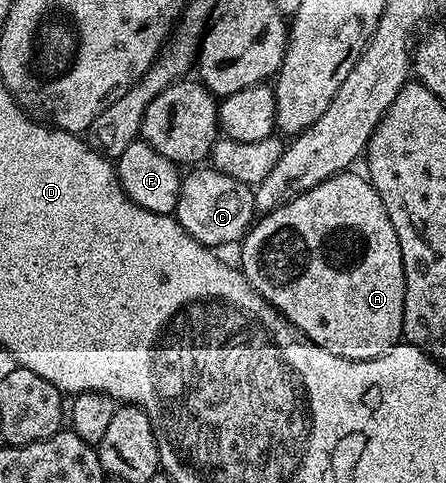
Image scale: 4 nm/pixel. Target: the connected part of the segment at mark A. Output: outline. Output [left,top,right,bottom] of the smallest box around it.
[241,169,407,359]

